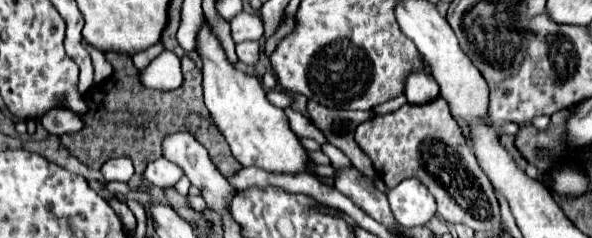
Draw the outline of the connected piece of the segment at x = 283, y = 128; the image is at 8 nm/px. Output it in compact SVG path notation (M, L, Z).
M206 18L196 34L196 52L202 58L206 108L210 110L216 126L230 144L232 156L242 166L256 166L268 172L308 172L306 150L290 130L282 108L276 108L266 100L266 90L256 76L244 74L234 68L224 52L222 42L212 32L212 26Z

